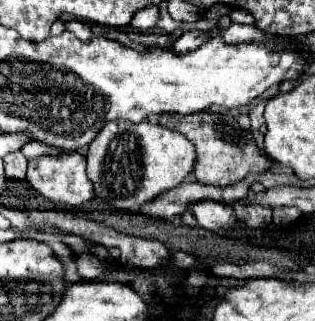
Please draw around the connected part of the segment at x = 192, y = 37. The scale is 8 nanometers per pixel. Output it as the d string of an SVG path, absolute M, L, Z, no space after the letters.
M187 30L187 32L183 32L183 36L177 38L177 42L173 44L173 50L177 54L185 54L185 52L197 50L197 46L201 46L201 42L205 42L207 36L209 34L201 32L201 30Z

